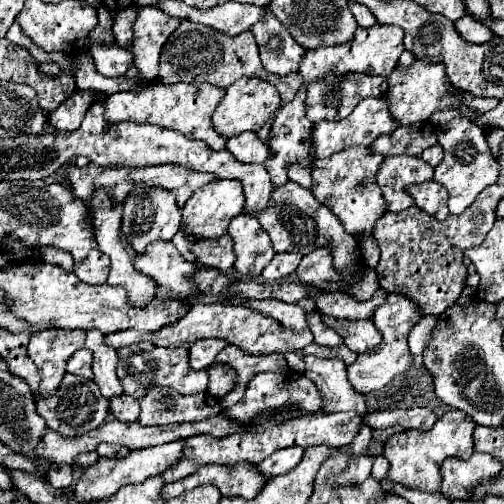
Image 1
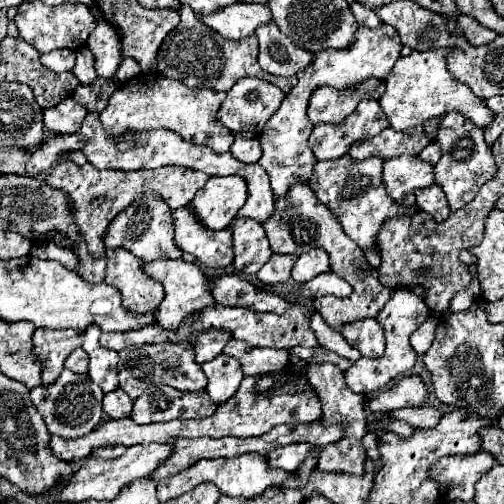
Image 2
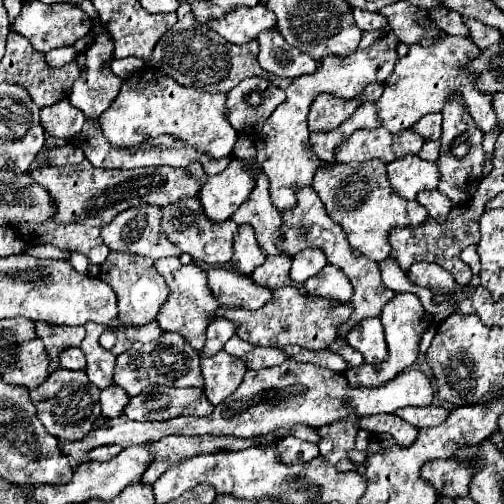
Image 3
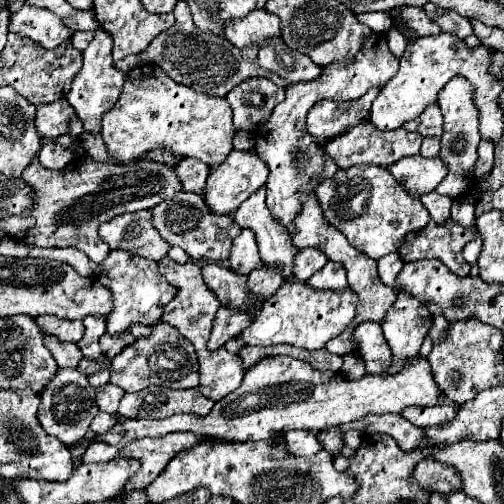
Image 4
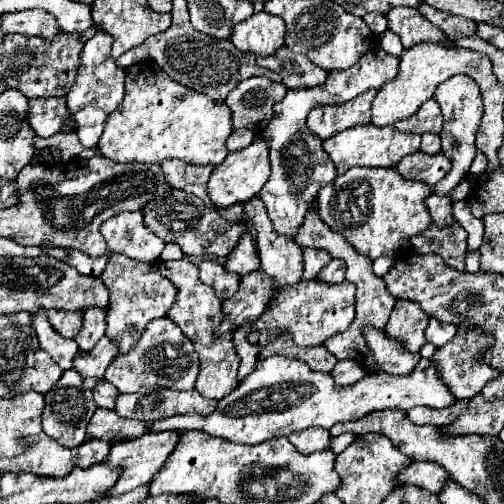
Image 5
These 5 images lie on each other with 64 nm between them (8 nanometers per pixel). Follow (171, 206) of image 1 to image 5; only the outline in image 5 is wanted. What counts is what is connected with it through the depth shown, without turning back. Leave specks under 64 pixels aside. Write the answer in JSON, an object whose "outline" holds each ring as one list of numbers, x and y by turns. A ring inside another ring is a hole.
{"outline":[[122,212,100,226,110,252,120,252,136,260,154,262,162,254,166,242,144,226,142,212]]}

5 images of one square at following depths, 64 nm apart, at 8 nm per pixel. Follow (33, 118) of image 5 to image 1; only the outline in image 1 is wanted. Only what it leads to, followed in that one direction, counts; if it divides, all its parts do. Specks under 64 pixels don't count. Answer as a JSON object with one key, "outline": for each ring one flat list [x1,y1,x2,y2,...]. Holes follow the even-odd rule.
{"outline":[[76,90,72,92,72,96,68,96,66,102,60,104,60,108,56,108,50,114,50,126,54,126,56,130,76,130,82,120,86,110,92,106,92,102,96,100,94,90]]}

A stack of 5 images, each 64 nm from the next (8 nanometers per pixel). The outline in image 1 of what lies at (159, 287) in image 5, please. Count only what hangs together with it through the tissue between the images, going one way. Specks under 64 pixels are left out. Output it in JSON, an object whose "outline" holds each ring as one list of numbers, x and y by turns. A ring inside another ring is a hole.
{"outline":[[98,188,94,192,94,196,92,196,90,206,92,206,92,224,94,224,94,230,96,230,96,240,100,244,100,250,104,254,108,254,110,262,112,262,108,284,124,286,128,290,128,298,132,300,132,304,136,304,136,306,148,304,148,300,152,300,152,296,156,296,158,286,156,286,156,282,152,278,138,272,134,268,134,264,132,264,132,256,136,256,136,252,128,244,128,240,126,240,126,236,124,236,124,232,120,228,122,226,122,204,116,204,114,198,104,188]]}

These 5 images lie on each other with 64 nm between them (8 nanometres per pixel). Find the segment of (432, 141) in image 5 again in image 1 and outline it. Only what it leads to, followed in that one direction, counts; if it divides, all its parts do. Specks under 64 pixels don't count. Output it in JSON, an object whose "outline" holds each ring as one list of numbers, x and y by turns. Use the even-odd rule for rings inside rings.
{"outline":[[436,144,436,146,428,148,420,158,422,158,424,162,428,162,430,166,438,166,438,164,442,162,442,156,444,156,444,150,442,150,440,144]]}

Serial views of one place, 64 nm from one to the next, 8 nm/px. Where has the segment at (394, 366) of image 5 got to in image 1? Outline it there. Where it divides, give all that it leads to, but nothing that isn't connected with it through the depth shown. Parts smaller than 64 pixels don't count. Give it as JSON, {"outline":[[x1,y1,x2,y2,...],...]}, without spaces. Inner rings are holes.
{"outline":[[322,314,322,322,334,332,338,332,344,344,358,354,376,350,380,346,382,336,372,324,372,320,336,320,332,316]]}

